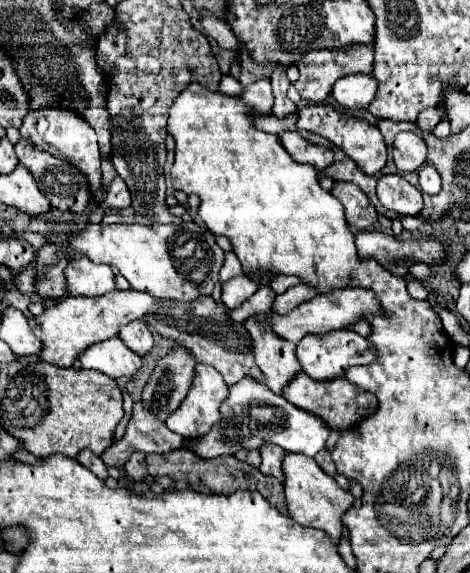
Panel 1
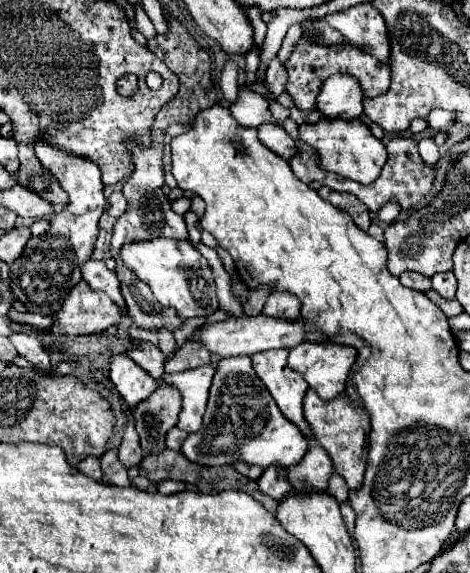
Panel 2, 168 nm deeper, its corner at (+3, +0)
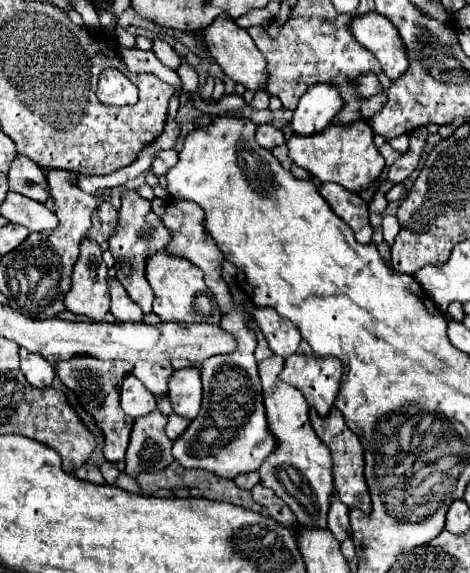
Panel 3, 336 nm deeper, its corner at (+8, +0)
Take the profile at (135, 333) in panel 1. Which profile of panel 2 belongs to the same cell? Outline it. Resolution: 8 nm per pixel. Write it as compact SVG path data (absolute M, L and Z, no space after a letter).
M145 343L145 349L135 349L133 353L127 353L141 369L145 369L153 379L161 379L163 375L163 365L165 365L165 355L161 353L159 347Z

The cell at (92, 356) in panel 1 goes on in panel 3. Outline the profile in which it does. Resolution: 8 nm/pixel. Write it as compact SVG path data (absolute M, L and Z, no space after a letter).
M128 373L120 385L120 405L126 415L136 419L154 411L156 399L152 393L148 393L148 389L144 389L144 385L132 373Z

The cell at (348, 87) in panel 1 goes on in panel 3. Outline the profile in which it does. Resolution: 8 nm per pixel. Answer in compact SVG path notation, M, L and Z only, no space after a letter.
M312 85L300 99L290 129L298 135L312 135L332 123L336 113L344 107L344 101L332 85Z

